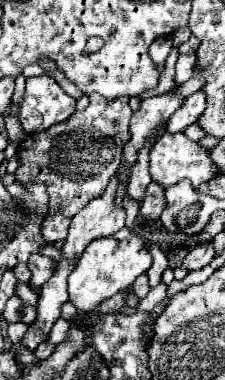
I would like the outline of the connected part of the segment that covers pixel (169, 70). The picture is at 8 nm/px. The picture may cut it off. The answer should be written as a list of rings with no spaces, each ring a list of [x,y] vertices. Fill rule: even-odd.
[[[172,47],[168,58],[164,63],[163,71],[160,72],[160,78],[158,86],[152,91],[145,91],[142,94],[138,95],[139,100],[145,100],[150,97],[160,96],[166,94],[174,86],[174,75],[175,75],[175,64],[178,59],[179,52],[178,48]]]

